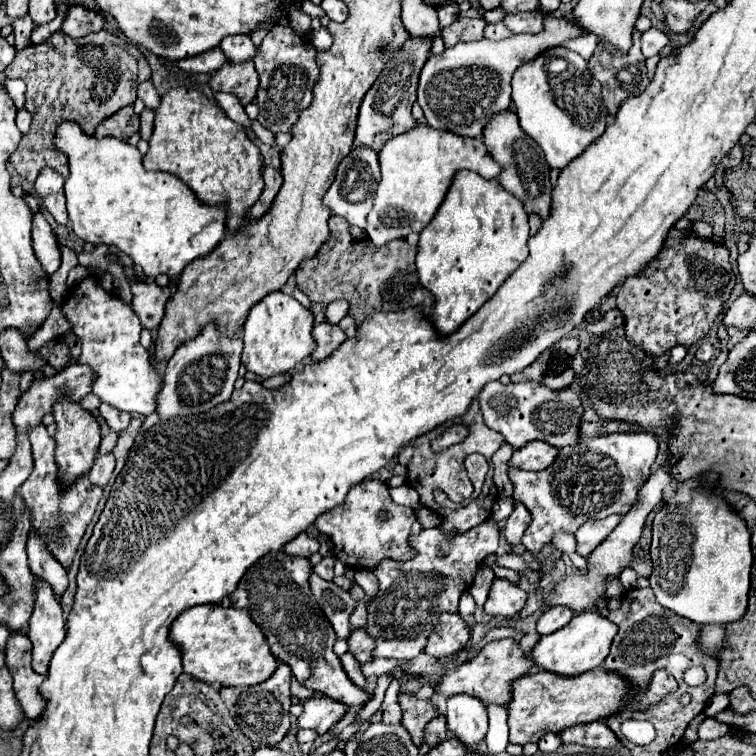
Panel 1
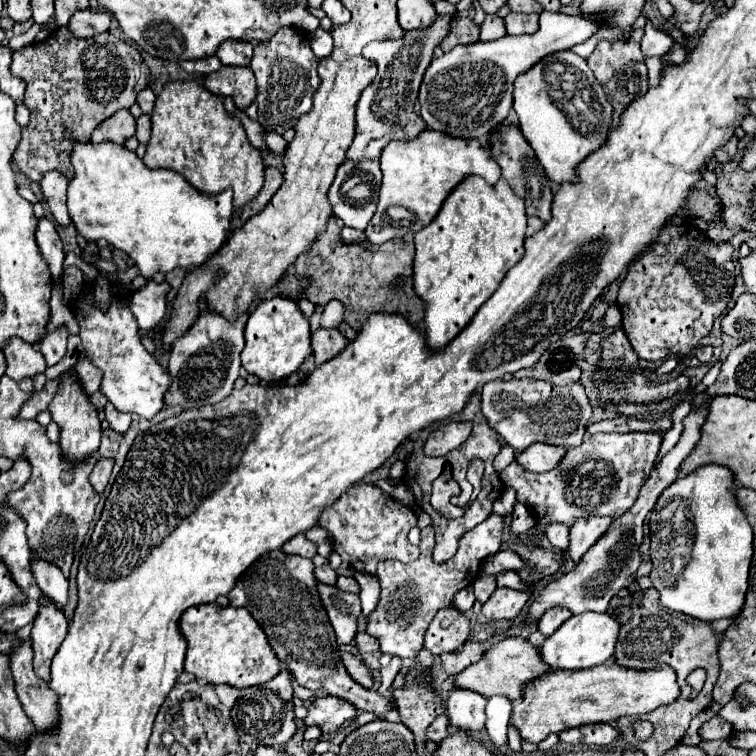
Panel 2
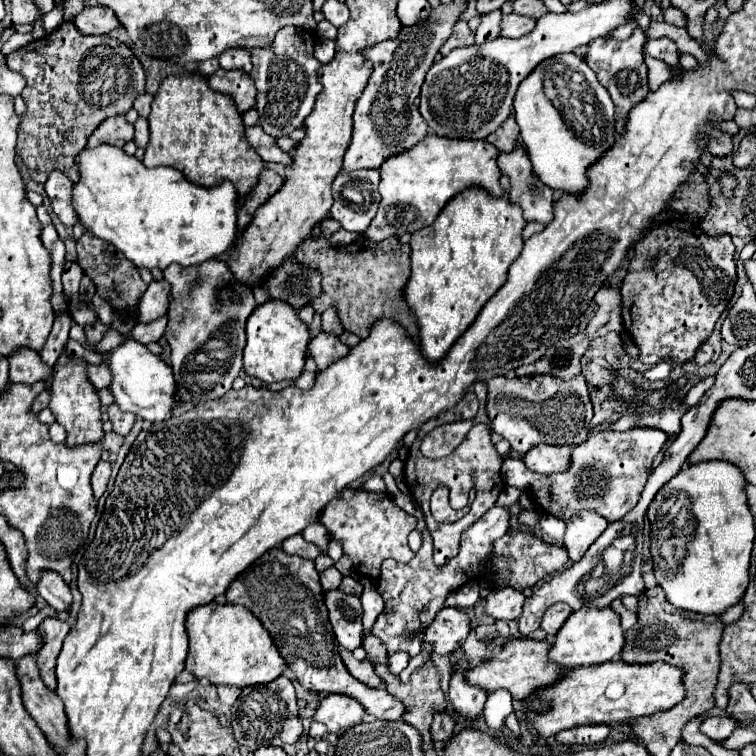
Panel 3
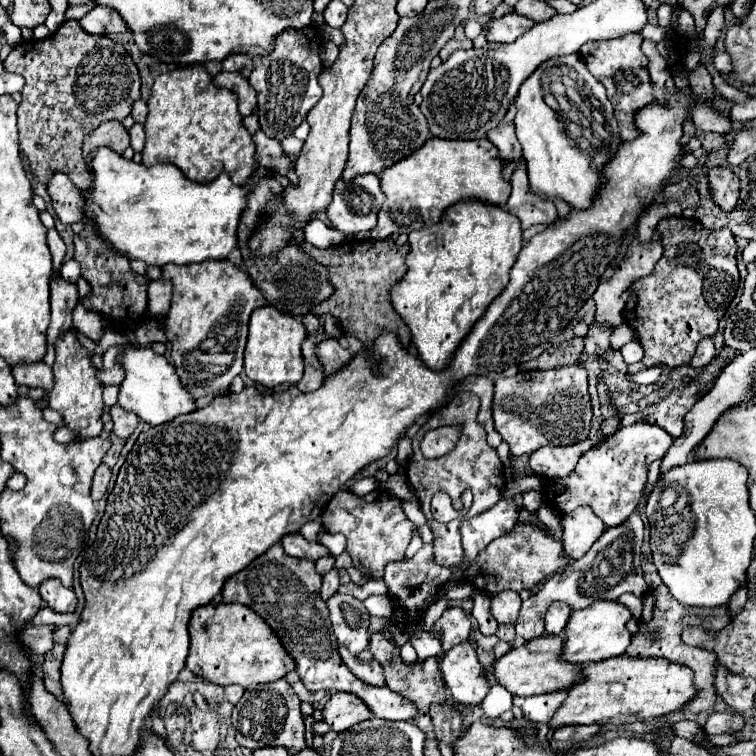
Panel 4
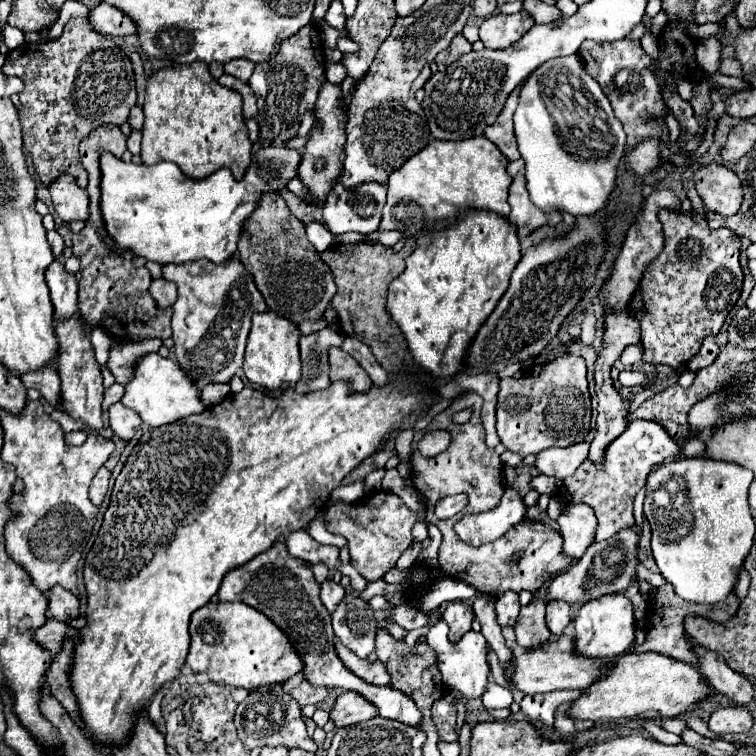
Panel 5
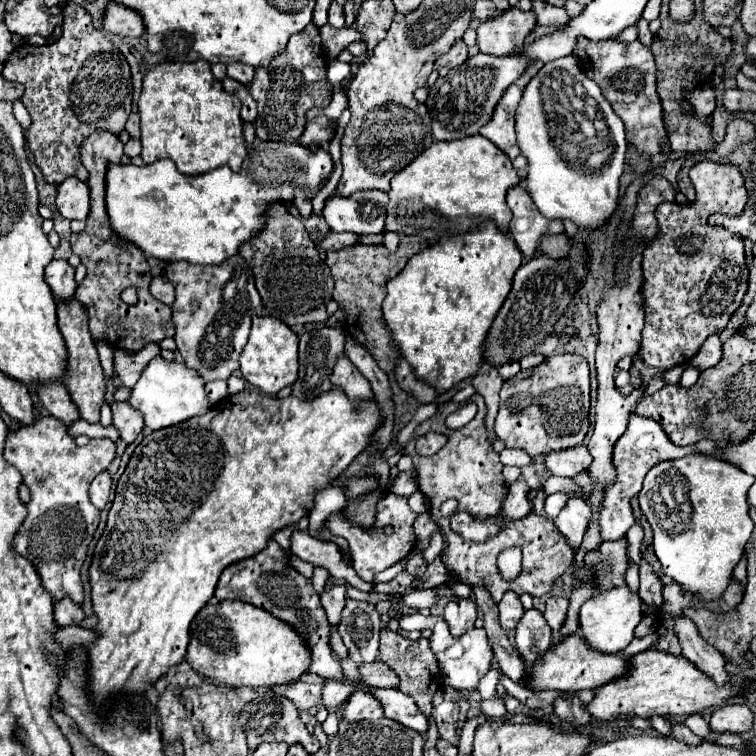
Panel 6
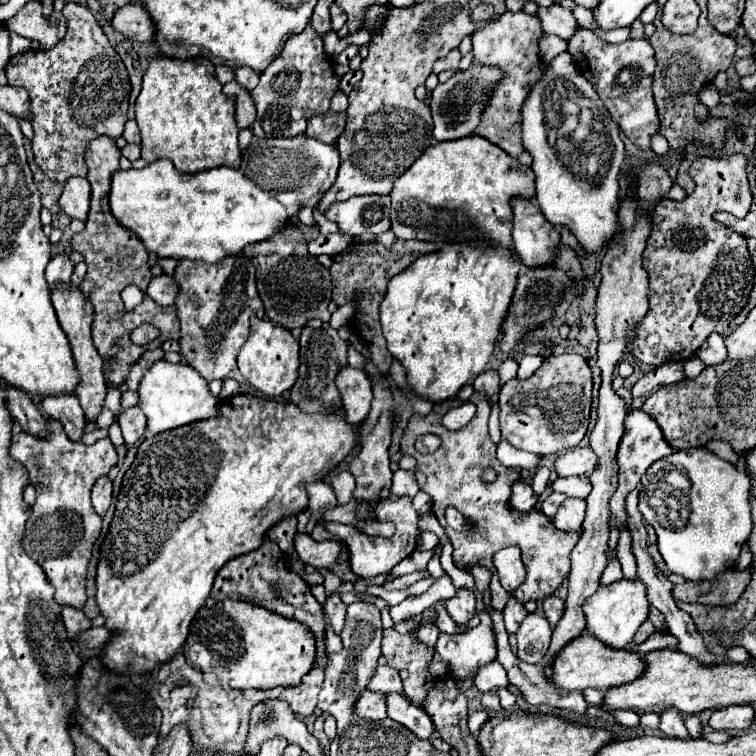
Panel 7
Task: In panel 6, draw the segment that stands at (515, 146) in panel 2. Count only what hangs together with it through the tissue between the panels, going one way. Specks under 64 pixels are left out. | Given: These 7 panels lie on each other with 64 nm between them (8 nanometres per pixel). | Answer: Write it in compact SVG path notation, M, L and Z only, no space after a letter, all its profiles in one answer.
M514 186L508 192L508 206L512 208L512 222L510 222L510 234L518 246L518 250L530 260L536 256L540 238L544 234L560 234L562 222L560 220L548 220L540 214L536 204L532 202L530 194L524 190L524 186Z

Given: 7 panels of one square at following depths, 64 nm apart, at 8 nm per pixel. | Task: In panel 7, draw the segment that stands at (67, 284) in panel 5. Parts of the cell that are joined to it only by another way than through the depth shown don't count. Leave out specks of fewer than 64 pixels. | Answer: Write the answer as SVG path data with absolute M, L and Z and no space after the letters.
M56 254L56 256L52 256L52 260L46 266L46 280L48 280L48 284L50 286L54 286L56 282L68 284L70 276L72 276L72 268L74 268L74 264L68 258L68 254Z

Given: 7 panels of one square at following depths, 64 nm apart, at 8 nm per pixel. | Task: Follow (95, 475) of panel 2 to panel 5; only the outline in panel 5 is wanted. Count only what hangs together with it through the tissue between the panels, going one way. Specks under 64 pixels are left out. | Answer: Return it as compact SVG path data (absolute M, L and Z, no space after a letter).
M100 468L98 474L94 476L92 480L92 486L90 486L90 500L100 506L104 496L106 496L106 490L108 490L108 480L110 480L110 472L106 468Z

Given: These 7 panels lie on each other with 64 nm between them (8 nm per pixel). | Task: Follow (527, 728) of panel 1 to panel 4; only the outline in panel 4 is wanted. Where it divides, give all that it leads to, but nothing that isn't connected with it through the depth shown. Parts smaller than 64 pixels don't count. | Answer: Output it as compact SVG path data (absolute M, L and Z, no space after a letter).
M616 656L612 660L602 660L600 664L584 666L584 682L568 690L566 702L554 714L550 726L558 728L562 724L632 724L636 720L658 718L678 712L696 694L694 676L688 666L668 662L664 658L632 658Z

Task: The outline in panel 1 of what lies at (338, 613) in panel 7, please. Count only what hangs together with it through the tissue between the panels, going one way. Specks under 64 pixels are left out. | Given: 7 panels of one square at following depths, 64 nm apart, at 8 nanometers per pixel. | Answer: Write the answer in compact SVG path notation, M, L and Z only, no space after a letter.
M326 556L320 564L316 564L312 570L322 576L324 580L332 580L334 578L334 572L332 572L332 566L334 566L334 556Z

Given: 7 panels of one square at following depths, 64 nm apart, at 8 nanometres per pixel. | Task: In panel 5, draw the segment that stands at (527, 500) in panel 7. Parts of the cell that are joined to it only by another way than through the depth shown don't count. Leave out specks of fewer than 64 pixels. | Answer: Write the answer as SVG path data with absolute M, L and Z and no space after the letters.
M506 488L500 504L494 510L482 514L464 514L455 524L454 530L466 544L482 546L504 536L504 532L524 520L524 514L526 504L520 492Z

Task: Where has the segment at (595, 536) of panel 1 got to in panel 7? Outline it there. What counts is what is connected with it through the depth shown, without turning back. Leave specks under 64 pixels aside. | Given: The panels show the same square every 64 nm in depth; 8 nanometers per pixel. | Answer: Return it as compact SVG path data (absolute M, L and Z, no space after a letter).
M566 498L562 508L552 518L552 522L556 528L560 528L564 532L580 532L584 514L586 514L586 500Z

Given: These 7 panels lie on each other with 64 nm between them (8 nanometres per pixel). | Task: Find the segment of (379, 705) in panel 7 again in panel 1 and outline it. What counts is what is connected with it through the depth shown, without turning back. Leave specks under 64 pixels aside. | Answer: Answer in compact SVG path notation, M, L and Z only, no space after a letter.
M310 698L304 704L304 712L298 716L300 728L314 728L318 734L326 734L344 714L348 712L346 704L340 704L332 698Z

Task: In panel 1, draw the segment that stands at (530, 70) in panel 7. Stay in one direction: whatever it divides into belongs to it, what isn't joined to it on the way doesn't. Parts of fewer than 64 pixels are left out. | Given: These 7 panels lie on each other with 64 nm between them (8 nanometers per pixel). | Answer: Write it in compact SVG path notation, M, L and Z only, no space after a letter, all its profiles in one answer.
M518 12L518 14L506 14L504 24L514 34L520 32L538 34L542 30L542 18L544 18L542 12Z

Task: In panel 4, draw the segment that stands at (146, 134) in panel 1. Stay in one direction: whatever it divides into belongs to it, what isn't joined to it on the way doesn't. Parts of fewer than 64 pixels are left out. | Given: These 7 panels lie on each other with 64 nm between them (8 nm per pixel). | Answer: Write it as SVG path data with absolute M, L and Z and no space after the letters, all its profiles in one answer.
M134 124L130 128L130 146L136 150L136 152L142 152L144 148L144 126L142 124Z

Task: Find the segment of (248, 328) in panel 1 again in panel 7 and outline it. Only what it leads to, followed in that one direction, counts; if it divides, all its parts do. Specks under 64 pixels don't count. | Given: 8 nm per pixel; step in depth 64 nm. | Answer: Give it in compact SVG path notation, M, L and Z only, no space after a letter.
M252 316L250 322L252 326L248 340L244 342L244 348L238 354L238 368L258 392L266 396L280 396L282 392L290 390L298 378L298 340L286 328L280 328L280 324L274 324L270 320L260 320Z

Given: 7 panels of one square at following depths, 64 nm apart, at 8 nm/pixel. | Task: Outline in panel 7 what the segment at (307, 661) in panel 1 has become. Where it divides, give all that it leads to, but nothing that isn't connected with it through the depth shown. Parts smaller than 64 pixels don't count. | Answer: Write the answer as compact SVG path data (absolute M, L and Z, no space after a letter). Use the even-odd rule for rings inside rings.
M264 538L262 548L252 550L248 554L236 556L232 560L228 560L220 572L214 578L214 588L210 594L214 600L244 600L244 602L252 602L258 604L270 612L276 612L284 618L292 618L298 620L302 624L308 624L312 628L312 632L316 634L316 644L318 644L318 656L316 662L326 662L326 652L324 652L324 610L322 606L316 602L316 598L310 592L310 586L290 570L290 564L286 560L286 556L280 552L280 548ZM392 692L392 694L386 694L386 702L388 702L388 718L406 726L420 740L430 740L434 736L436 728L430 716L420 706L414 706L406 696Z

